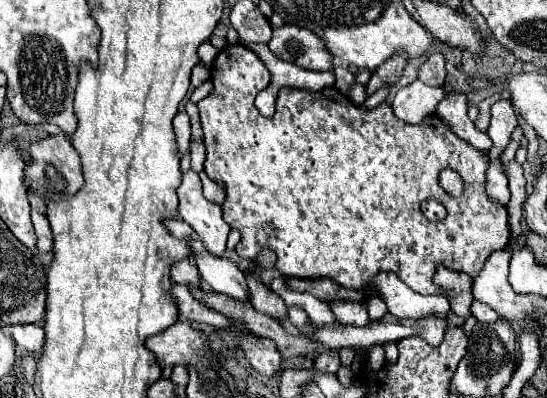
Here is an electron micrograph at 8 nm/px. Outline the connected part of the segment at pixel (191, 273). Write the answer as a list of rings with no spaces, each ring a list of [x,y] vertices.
[[[182,259],[182,261],[172,265],[172,281],[178,283],[178,285],[200,289],[202,277],[198,273],[198,267],[190,259]]]

